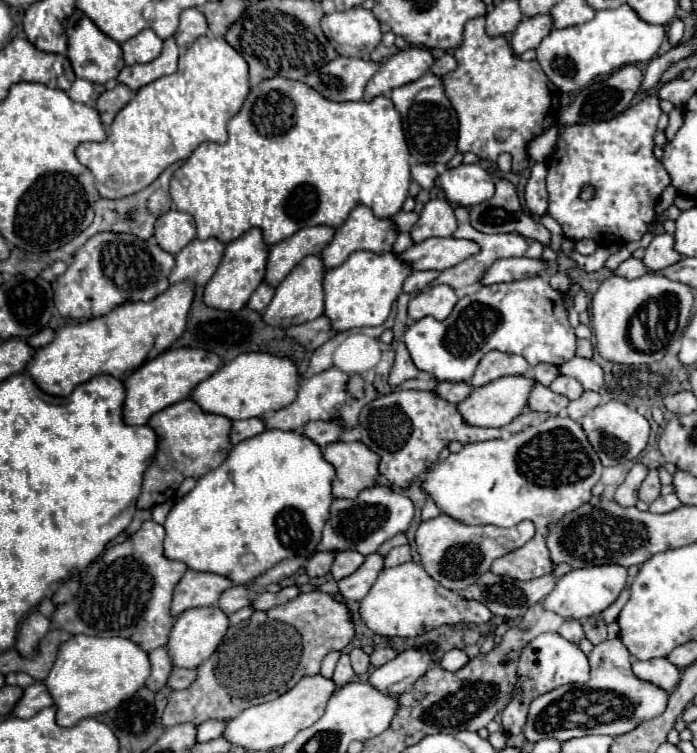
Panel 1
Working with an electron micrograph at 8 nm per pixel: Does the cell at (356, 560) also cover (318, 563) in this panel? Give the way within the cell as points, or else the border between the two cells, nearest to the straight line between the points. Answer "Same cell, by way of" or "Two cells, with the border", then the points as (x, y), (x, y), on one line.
Two cells, with the border (329, 576), (331, 568), (333, 567), (335, 556), (337, 555), (337, 551)

